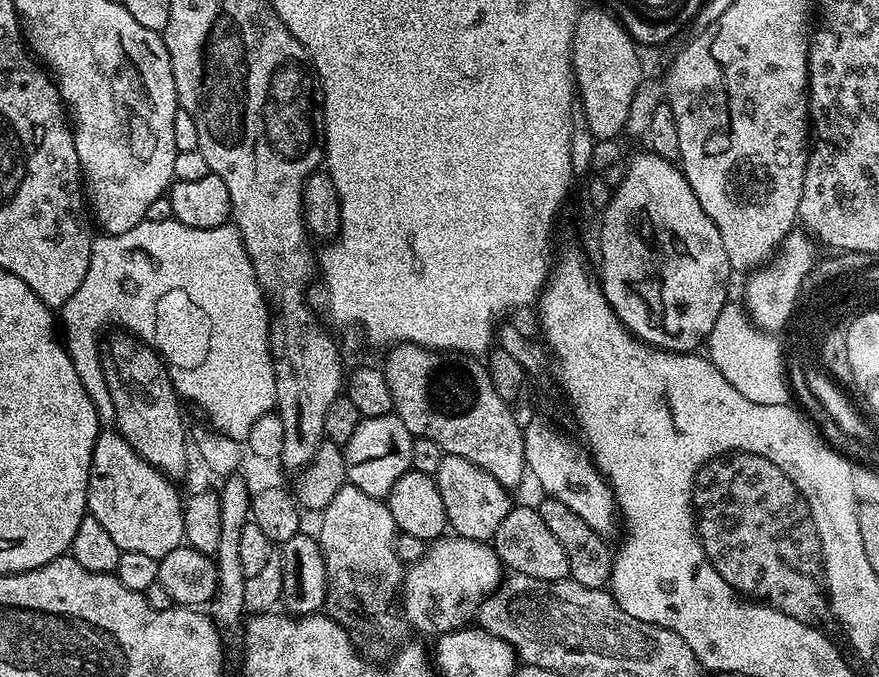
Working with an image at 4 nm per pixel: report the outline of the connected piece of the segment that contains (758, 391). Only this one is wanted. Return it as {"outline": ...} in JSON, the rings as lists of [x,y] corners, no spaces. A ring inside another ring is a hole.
{"outline":[[[724,308],[722,314],[718,314],[716,329],[708,335],[706,341],[706,355],[715,364],[716,369],[724,375],[726,382],[742,394],[742,398],[750,398],[750,402],[758,402],[762,406],[778,406],[787,404],[790,400],[789,377],[786,375],[786,356],[777,351],[776,342],[770,344],[770,333],[756,327],[752,332],[752,338],[740,340],[740,327],[734,330],[734,320],[740,324],[740,318],[736,314],[730,314]]]}

